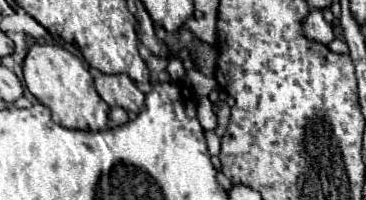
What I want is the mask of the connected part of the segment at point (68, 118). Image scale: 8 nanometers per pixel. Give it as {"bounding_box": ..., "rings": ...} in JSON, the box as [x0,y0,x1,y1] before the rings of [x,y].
{"bounding_box":[24,44,108,130],"rings":[[[34,44],[24,60],[24,80],[28,90],[40,100],[40,104],[50,108],[52,120],[56,124],[72,130],[106,130],[108,104],[104,104],[94,90],[94,80],[84,62],[62,46]]]}

